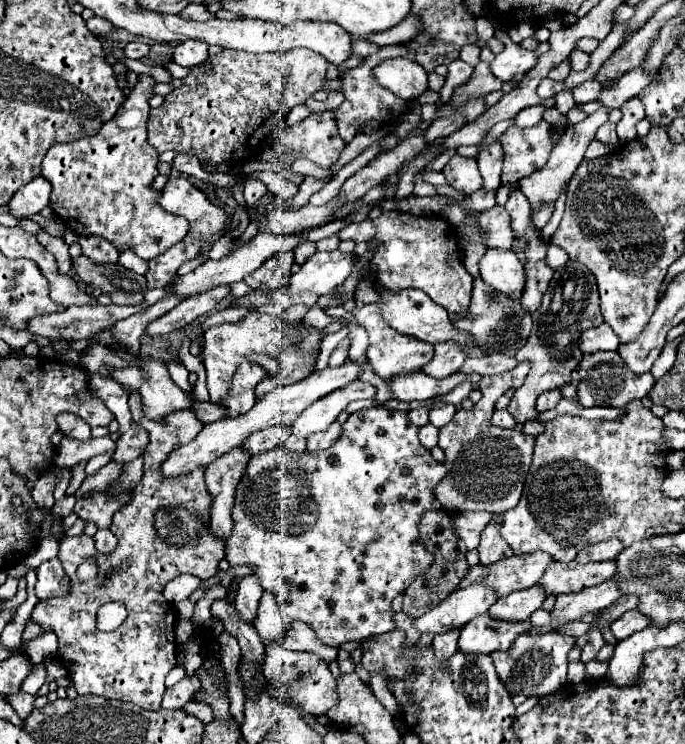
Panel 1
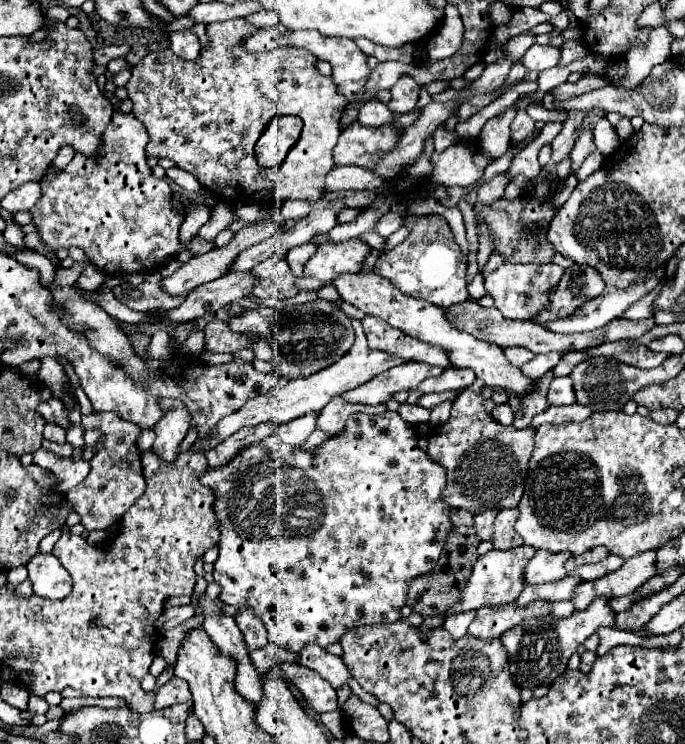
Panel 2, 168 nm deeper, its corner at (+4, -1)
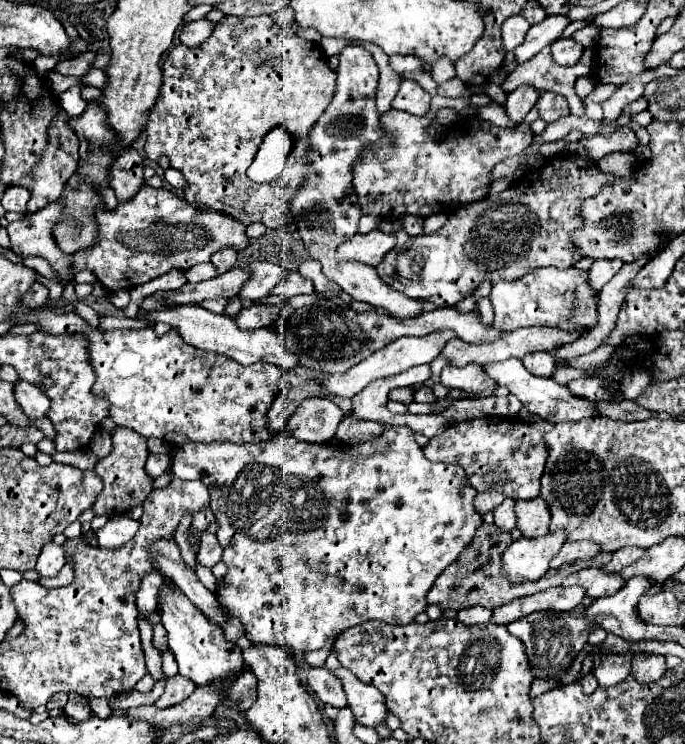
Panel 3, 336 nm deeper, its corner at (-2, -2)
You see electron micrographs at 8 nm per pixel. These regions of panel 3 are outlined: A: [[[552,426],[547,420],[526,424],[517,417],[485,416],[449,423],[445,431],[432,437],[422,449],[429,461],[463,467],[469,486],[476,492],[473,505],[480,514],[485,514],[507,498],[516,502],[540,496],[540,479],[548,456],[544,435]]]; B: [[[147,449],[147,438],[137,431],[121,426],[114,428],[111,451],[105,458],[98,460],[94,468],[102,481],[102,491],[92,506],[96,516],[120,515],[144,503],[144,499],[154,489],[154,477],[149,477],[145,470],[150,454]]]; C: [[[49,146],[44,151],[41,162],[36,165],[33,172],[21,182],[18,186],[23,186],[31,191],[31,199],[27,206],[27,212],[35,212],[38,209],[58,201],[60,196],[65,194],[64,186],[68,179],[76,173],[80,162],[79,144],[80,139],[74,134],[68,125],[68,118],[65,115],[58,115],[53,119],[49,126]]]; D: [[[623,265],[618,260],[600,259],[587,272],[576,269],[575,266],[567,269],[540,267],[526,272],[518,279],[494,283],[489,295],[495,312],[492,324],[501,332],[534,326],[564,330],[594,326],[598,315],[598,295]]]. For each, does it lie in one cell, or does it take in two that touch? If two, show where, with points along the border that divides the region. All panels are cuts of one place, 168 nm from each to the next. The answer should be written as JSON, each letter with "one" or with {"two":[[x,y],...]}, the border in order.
{"A":"one","B":"one","C":"one","D":{"two":[[587,272],[588,287],[597,296]]}}

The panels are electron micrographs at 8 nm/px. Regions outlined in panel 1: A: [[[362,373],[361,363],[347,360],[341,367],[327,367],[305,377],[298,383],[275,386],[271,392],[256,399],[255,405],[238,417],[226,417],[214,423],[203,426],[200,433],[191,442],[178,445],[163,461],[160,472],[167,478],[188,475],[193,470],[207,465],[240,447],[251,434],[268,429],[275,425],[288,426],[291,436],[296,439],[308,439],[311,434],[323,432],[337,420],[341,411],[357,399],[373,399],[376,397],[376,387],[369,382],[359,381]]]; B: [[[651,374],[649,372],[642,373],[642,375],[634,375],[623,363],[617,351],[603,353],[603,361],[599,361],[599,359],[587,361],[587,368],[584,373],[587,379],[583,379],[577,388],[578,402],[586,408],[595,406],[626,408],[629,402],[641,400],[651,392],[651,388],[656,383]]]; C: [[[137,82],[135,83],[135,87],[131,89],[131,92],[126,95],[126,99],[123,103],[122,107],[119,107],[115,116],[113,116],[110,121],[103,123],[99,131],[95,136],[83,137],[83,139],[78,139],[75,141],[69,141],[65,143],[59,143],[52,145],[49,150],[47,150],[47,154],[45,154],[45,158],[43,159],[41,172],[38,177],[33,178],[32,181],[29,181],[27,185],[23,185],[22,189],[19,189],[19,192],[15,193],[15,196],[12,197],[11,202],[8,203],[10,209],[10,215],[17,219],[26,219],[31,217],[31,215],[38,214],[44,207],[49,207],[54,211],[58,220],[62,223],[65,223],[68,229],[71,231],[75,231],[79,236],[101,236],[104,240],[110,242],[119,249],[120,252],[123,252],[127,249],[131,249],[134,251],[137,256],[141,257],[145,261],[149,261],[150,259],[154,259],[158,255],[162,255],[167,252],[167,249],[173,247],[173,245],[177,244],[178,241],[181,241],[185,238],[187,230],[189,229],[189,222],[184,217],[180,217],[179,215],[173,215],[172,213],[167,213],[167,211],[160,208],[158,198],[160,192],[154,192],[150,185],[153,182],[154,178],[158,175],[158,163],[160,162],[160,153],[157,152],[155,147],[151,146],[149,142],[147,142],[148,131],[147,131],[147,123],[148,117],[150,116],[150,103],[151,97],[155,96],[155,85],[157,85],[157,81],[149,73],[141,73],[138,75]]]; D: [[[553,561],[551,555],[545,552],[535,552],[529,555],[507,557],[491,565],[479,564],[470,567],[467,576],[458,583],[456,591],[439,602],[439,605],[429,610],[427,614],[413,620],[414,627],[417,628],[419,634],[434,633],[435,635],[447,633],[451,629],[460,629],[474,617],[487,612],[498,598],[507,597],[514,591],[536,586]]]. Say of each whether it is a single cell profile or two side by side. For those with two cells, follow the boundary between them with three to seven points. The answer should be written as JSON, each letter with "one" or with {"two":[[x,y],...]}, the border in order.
{"A":{"two":[[357,380],[335,388],[315,400],[287,425]]},"B":"one","C":{"two":[[40,175],[51,185],[49,204]]},"D":{"two":[[456,589],[479,583],[490,588],[498,597]]}}

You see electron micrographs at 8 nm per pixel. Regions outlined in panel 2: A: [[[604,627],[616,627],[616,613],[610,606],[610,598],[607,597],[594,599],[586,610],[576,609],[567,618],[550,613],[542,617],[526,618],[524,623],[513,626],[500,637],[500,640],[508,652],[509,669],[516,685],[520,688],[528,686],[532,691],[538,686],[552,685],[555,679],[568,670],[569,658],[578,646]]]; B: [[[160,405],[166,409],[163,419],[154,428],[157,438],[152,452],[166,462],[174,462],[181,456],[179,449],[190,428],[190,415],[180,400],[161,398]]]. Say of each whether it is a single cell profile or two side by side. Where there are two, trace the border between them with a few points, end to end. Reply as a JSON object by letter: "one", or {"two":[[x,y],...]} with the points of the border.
{"A":"one","B":"one"}

